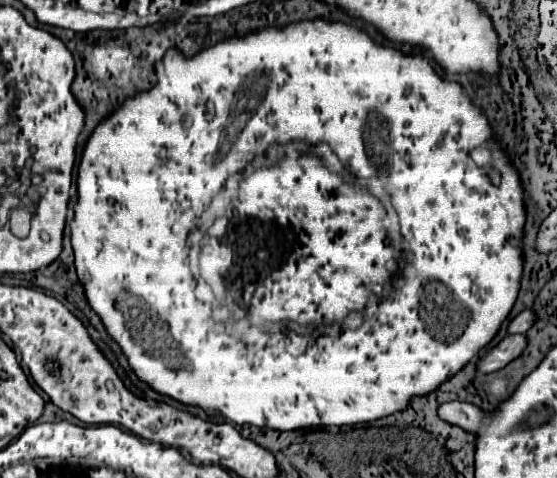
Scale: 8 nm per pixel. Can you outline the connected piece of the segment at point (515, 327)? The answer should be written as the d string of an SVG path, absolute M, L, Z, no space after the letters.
M525 309L509 323L509 333L527 333L531 325L535 325L535 313L531 309Z

